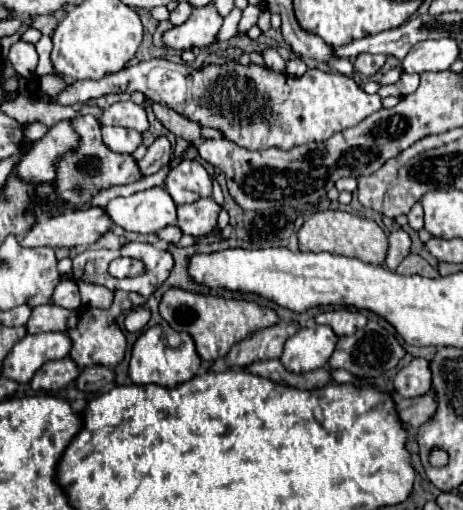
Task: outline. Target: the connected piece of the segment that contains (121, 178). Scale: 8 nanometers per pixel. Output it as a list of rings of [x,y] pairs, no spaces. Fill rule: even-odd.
[[[92,114],[74,118],[72,124],[74,124],[74,130],[80,134],[82,140],[80,140],[80,146],[74,154],[68,154],[66,158],[62,158],[58,162],[56,190],[58,190],[60,198],[64,200],[64,204],[84,202],[92,194],[96,194],[100,188],[108,188],[114,184],[130,184],[130,182],[136,182],[138,178],[142,178],[142,174],[140,174],[140,170],[138,170],[138,166],[130,154],[116,154],[102,144],[100,124]],[[80,186],[84,186],[84,190],[76,192],[76,188],[80,188]]]

